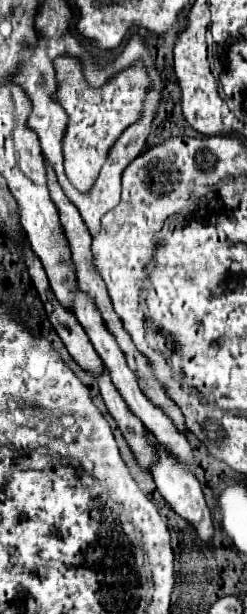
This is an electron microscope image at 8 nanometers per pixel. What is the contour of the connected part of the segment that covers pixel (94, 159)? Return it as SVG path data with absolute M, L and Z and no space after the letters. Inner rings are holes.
M58 56L54 64L58 84L54 100L68 112L68 128L62 140L64 170L74 188L78 188L80 192L90 192L104 160L108 158L112 144L130 124L142 118L144 96L152 90L152 80L142 60L136 60L136 64L114 74L100 88L94 88L86 82L86 76L80 68L80 60L72 60L72 56Z

